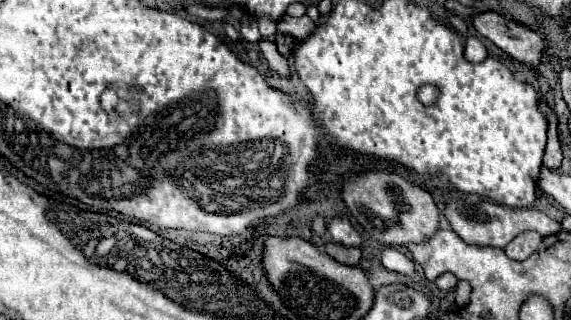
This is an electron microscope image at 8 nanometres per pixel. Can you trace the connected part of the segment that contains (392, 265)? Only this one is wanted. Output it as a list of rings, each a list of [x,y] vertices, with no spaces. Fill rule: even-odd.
[[[387,248],[381,255],[381,263],[386,269],[390,271],[398,271],[398,273],[404,273],[408,277],[416,277],[416,267],[412,263],[411,259],[408,259],[402,251],[395,248]]]

